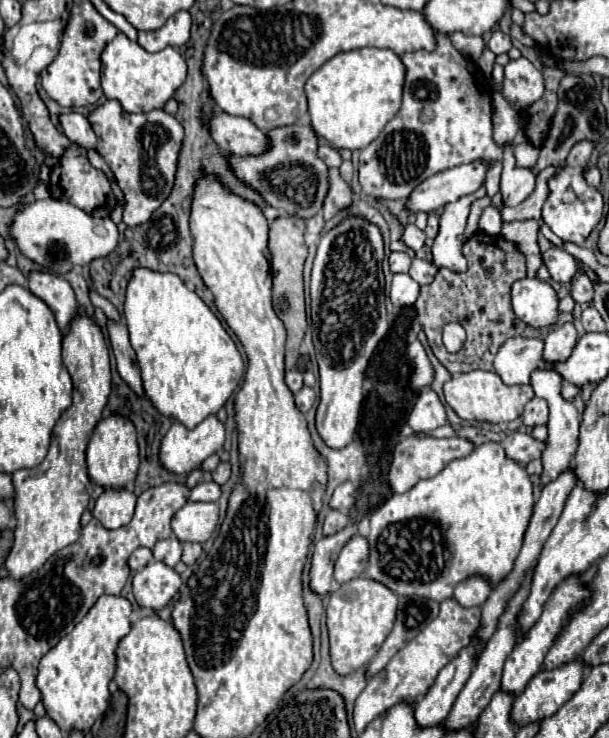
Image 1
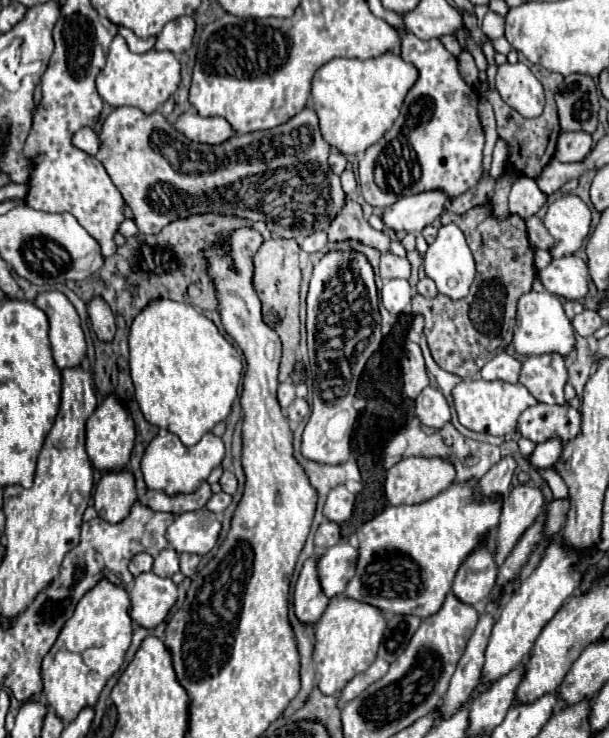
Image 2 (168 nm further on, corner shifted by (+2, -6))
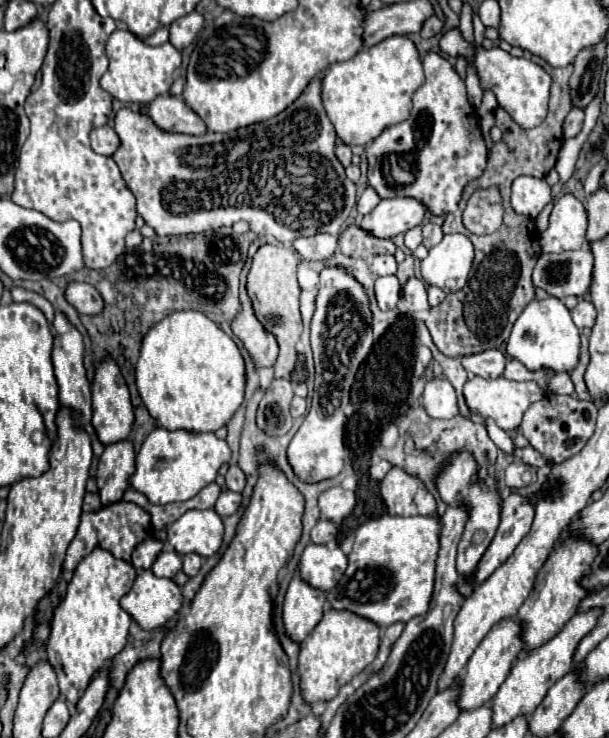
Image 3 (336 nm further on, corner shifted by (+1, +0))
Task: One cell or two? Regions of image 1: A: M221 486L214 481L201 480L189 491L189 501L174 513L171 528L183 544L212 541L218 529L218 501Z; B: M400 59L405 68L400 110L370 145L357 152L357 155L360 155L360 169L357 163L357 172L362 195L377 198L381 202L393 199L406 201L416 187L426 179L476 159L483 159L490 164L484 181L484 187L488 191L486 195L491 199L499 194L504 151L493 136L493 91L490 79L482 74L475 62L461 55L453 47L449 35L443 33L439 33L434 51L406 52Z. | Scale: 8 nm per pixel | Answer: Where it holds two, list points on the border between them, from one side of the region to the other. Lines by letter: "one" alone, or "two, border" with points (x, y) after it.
A: two, border (189, 500), (214, 500), (216, 502)
B: one

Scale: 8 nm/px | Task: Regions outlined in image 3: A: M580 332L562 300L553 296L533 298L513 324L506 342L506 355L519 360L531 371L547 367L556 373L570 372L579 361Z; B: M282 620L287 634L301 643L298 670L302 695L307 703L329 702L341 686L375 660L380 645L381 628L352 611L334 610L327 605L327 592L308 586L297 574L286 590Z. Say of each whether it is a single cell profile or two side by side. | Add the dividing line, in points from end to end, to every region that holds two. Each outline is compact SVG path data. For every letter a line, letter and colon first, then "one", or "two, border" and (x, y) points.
A: one
B: two, border (327, 605), (312, 630), (300, 642)

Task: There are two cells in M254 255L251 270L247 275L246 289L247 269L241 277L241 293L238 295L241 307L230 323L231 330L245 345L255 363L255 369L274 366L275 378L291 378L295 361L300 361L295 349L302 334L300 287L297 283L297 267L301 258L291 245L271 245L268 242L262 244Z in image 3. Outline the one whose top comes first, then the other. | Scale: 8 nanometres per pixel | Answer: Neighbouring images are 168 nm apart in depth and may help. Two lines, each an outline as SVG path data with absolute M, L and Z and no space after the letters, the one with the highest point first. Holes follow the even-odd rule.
M268 242L262 244L254 255L246 280L247 294L251 297L255 316L267 331L275 335L279 344L280 351L274 363L275 378L291 378L295 361L300 361L295 349L302 334L302 318L299 312L300 287L297 283L297 267L301 258L291 245L271 245Z
M247 269L243 271L241 293L238 295L241 307L237 316L230 323L231 330L245 345L245 349L255 363L255 369L274 366L280 351L279 344L277 344L275 335L267 331L255 316L251 297L245 289L245 273L247 273Z

